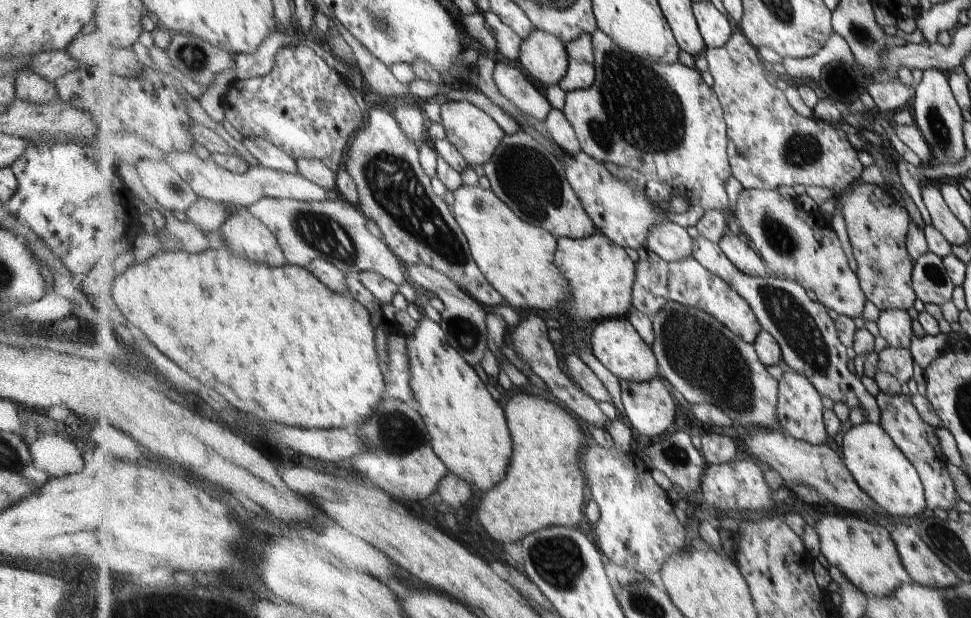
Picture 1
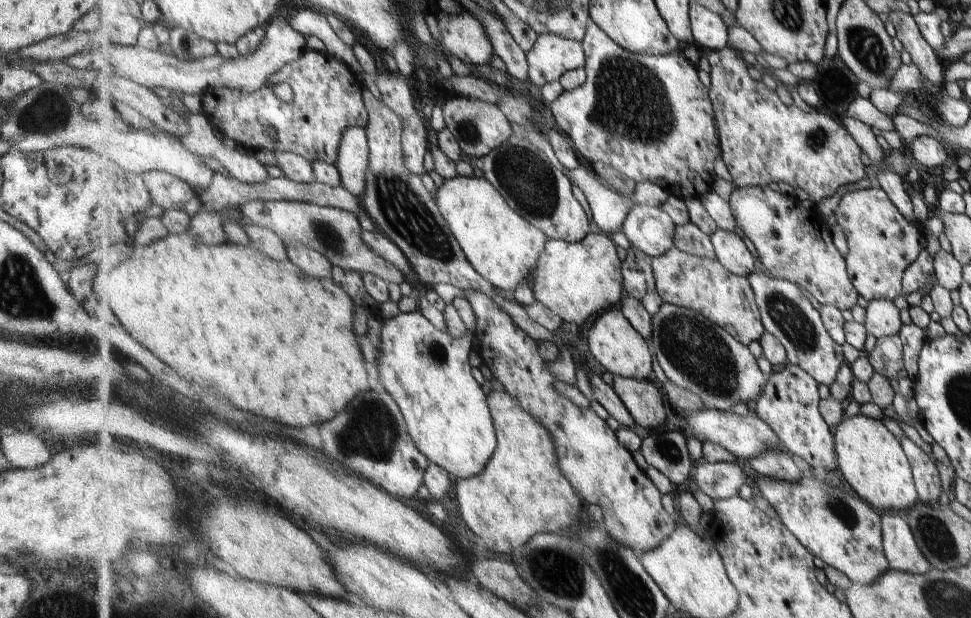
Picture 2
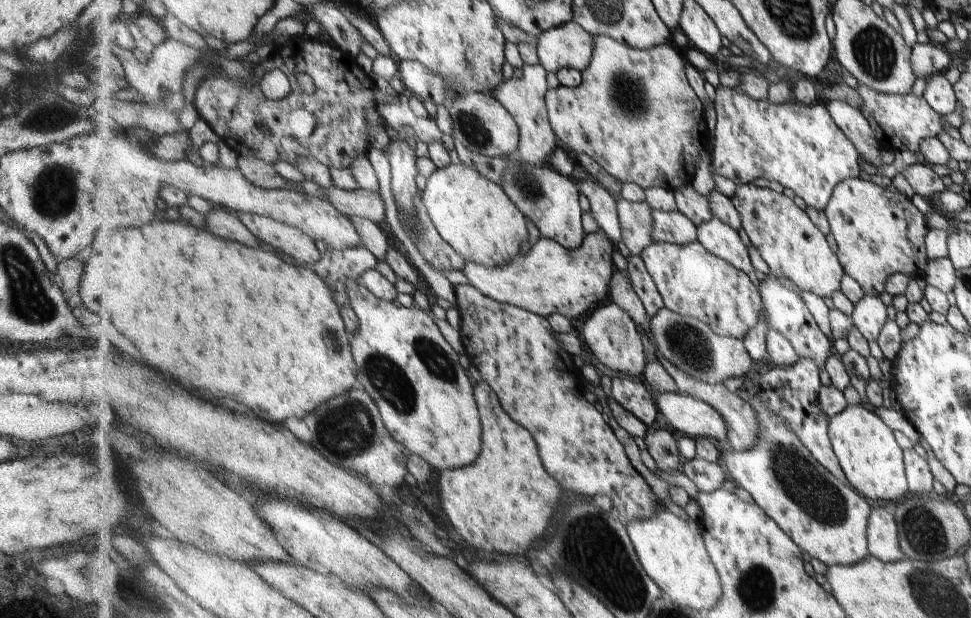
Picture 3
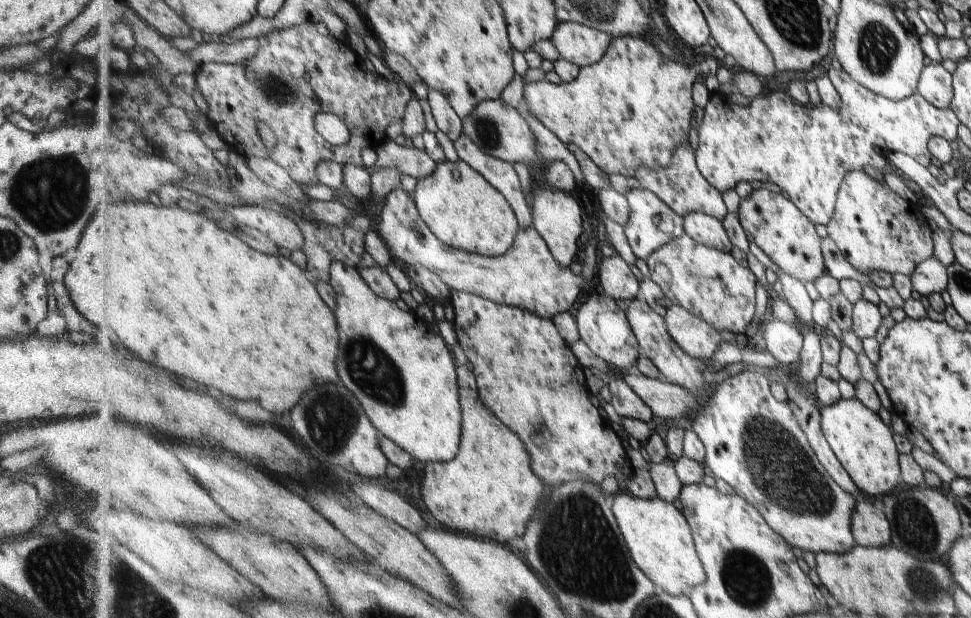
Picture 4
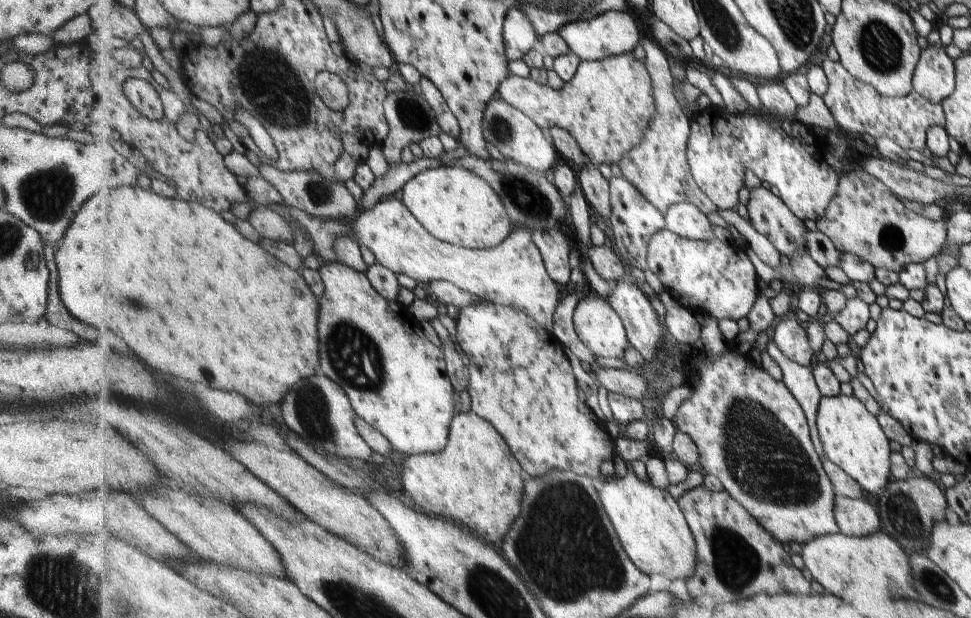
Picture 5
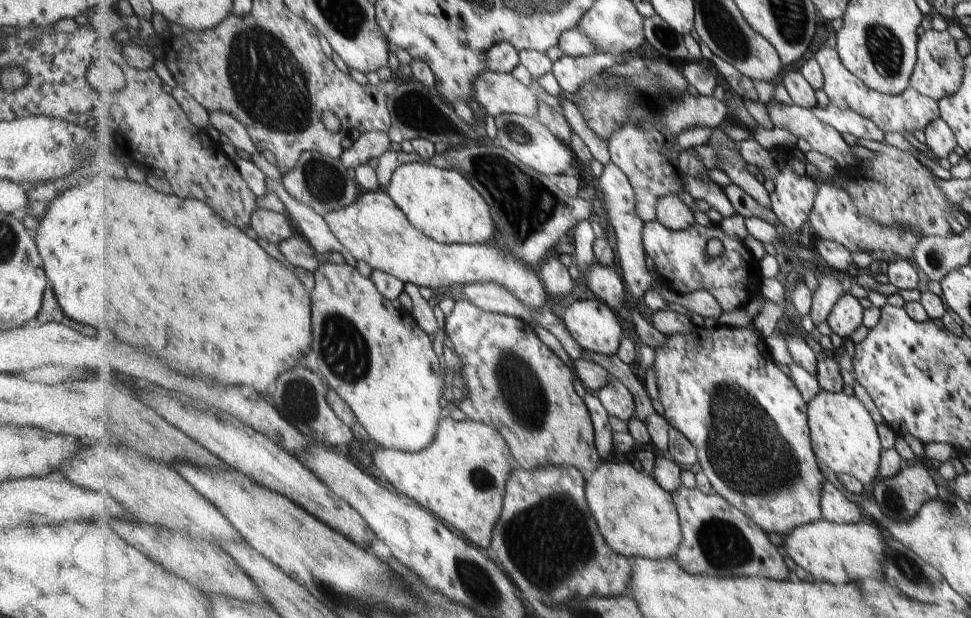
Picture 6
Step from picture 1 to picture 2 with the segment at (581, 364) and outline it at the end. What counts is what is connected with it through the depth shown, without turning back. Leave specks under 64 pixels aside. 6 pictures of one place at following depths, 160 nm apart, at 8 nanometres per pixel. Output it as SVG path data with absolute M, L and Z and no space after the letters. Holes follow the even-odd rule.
M592 375L589 382L596 400L609 412L610 416L615 418L622 426L631 429L636 422L629 409L623 404L617 391L598 375Z

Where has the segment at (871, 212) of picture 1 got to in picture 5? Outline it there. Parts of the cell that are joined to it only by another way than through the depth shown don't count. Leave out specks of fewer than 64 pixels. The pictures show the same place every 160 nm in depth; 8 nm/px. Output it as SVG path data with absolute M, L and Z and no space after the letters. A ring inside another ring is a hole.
M859 168L845 173L838 193L832 198L824 217L816 221L817 230L833 240L842 253L853 253L874 264L900 273L913 263L924 263L944 250L945 222L913 213L898 200L894 191L868 170Z

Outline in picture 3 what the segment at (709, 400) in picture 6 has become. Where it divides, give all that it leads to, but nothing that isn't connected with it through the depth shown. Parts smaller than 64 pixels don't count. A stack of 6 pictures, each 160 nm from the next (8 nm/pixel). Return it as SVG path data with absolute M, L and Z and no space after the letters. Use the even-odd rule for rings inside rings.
M751 389L752 398L749 404L757 411L760 418L760 434L758 442L749 451L721 450L723 464L729 478L737 482L737 486L744 488L763 510L779 523L787 534L804 550L808 557L815 557L829 567L835 565L854 565L871 557L868 543L868 524L872 507L865 497L849 483L840 481L815 455L805 446L805 443L766 405L758 398L758 394Z

